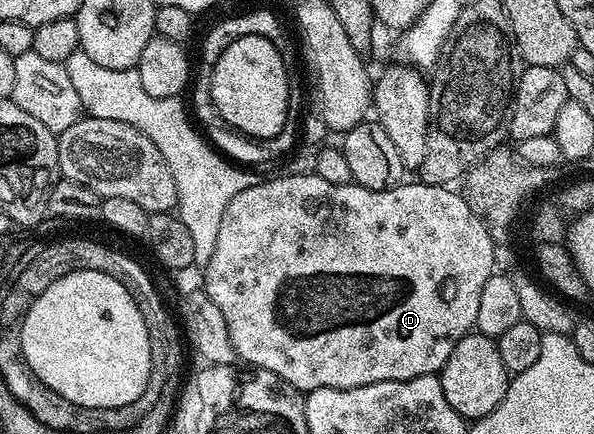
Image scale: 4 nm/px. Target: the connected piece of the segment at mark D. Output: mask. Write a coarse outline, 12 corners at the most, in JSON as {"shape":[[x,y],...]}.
{"shape":[[263,178],[204,290],[309,393],[438,375],[496,246],[449,186]]}

